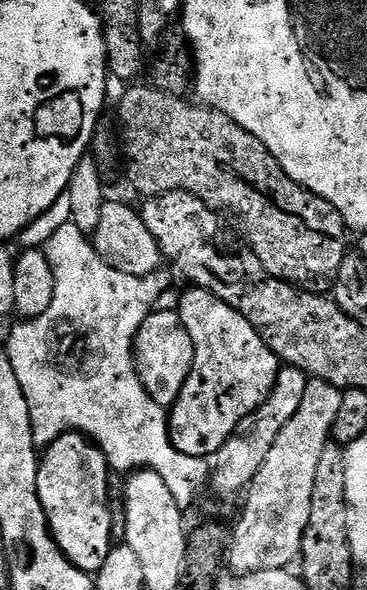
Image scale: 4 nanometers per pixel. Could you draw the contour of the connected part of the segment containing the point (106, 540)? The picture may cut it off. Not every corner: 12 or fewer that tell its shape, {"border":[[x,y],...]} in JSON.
{"border":[[77,431],[46,444],[37,497],[74,567],[113,546],[109,464]]}

